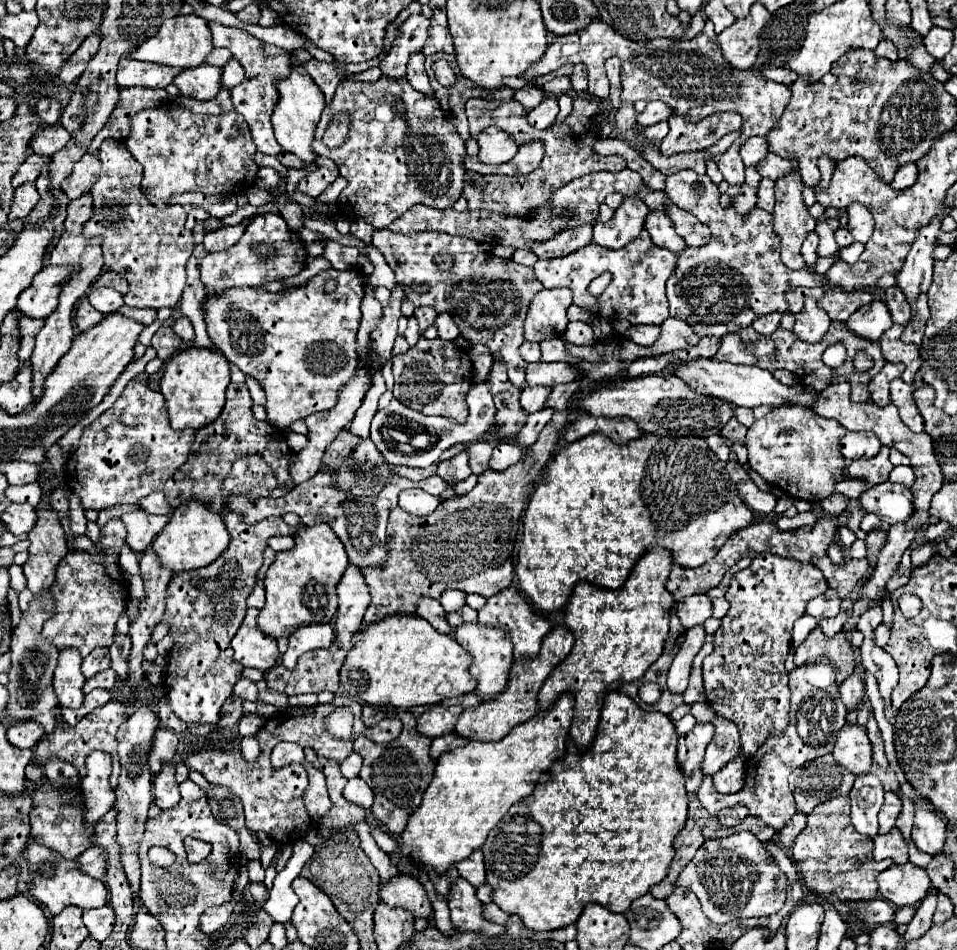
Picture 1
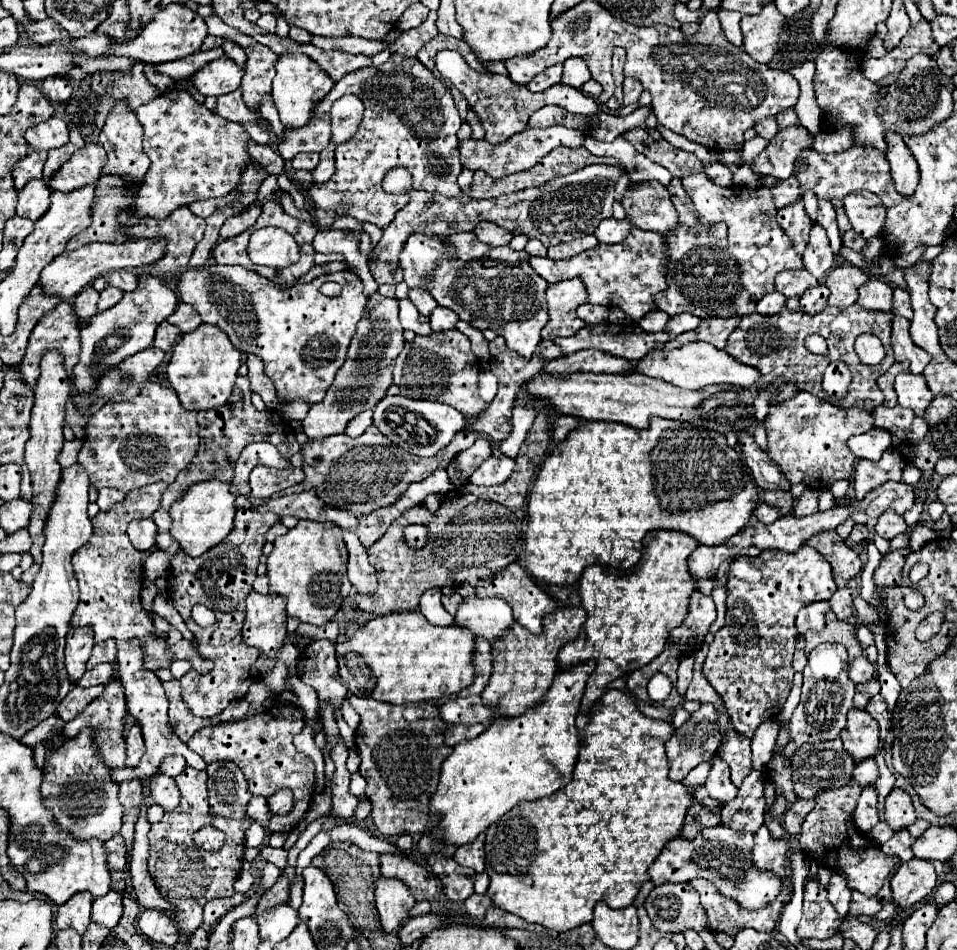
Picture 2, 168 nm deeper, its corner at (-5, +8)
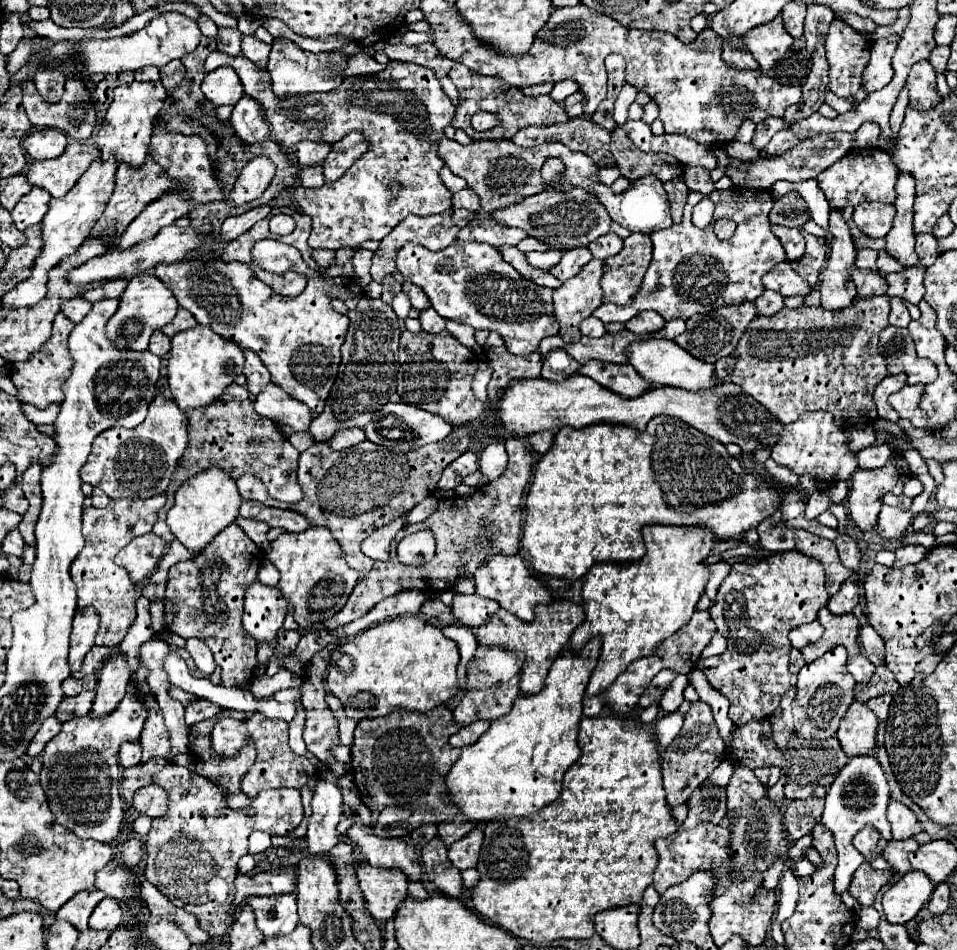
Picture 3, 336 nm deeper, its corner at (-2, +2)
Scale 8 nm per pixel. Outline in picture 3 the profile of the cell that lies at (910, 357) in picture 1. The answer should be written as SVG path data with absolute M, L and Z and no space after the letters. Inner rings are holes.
M889 325L881 331L879 353L885 359L889 375L905 373L909 385L927 385L937 379L937 369L929 359L919 359L907 329Z

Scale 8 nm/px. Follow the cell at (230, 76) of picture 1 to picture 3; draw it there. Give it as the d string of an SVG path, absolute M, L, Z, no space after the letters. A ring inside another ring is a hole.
M219 27L217 31L217 49L227 53L227 55L241 55L241 41L243 33L239 29L229 29L229 27Z

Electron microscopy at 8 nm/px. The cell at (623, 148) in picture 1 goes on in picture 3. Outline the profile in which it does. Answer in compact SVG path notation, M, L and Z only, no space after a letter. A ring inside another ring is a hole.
M607 233L599 239L595 239L593 243L589 243L589 251L593 253L595 259L607 259L617 255L623 249L623 241L615 235L615 233Z

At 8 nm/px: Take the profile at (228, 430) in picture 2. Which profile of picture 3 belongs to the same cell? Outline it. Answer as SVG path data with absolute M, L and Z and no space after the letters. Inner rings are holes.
M231 383L227 387L227 391L211 405L207 407L201 407L201 409L195 409L195 411L189 411L187 413L187 421L189 421L189 445L187 445L187 451L183 453L183 459L179 459L179 467L175 469L175 475L171 477L171 485L167 489L167 505L159 511L159 519L153 527L153 533L159 535L161 539L165 539L167 543L171 543L175 537L173 533L169 531L167 523L165 523L165 515L167 511L173 507L173 495L175 491L193 475L201 473L203 469L209 469L213 465L219 465L223 471L227 471L233 479L239 479L243 473L255 473L259 479L263 479L263 483L267 485L267 491L273 499L277 501L287 501L287 503L297 503L301 497L303 497L303 491L297 483L297 459L299 459L299 451L279 433L279 429L275 427L275 423L267 417L261 417L255 409L253 409L253 403L249 401L249 395L245 391L245 387L239 387L235 383Z

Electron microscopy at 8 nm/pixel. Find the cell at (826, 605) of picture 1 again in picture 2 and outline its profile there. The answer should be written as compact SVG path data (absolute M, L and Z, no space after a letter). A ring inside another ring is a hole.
M814 601L814 603L806 605L806 607L802 607L798 617L796 617L798 631L806 633L810 629L822 629L824 623L826 623L826 619L824 619L826 611L830 611L830 601L820 601L820 603Z

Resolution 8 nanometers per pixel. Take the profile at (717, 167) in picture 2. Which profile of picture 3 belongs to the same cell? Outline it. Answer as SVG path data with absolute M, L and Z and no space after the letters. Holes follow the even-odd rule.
M685 167L683 179L685 179L685 185L689 187L689 191L699 191L703 195L709 195L715 189L711 175L701 167Z

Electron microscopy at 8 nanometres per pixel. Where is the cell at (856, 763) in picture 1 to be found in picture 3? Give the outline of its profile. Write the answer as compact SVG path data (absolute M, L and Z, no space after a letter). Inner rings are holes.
M853 701L837 729L837 739L843 751L849 757L871 755L875 749L877 723L877 715L865 703Z

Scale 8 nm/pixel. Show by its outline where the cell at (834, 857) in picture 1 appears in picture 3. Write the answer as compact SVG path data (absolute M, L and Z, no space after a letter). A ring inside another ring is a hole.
M861 865L851 881L849 893L861 903L861 905L873 905L877 893L881 887L885 887L891 881L893 873L891 871L879 871L873 869L871 865Z

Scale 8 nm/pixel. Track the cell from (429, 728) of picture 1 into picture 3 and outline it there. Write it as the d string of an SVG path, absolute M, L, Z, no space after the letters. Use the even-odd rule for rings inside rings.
M479 645L479 651L475 651L475 659L467 665L467 677L469 677L469 691L465 691L459 707L453 711L453 717L461 725L469 725L477 719L499 719L507 711L511 711L511 705L515 697L519 695L519 667L523 665L523 653L507 651L505 647L483 647Z

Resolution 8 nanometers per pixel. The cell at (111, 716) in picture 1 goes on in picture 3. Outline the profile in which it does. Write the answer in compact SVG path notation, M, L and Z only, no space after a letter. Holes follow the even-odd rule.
M119 649L113 651L111 659L103 665L103 669L99 671L99 677L97 677L97 689L95 689L97 697L95 697L93 709L91 709L93 717L109 715L119 705L119 701L125 695L131 675L133 675L133 671L127 665L127 659L123 659L123 653L119 653Z

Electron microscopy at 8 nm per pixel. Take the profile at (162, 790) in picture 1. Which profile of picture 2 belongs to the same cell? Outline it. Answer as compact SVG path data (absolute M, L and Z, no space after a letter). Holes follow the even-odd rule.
M156 773L150 781L150 797L156 805L164 807L166 811L174 809L180 803L180 793L178 787L174 785L172 777L166 777L162 773Z

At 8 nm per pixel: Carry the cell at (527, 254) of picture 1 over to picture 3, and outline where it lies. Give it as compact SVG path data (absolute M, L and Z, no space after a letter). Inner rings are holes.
M545 251L545 253L527 253L527 261L543 271L549 271L555 263L559 263L559 259L563 257L561 251Z

